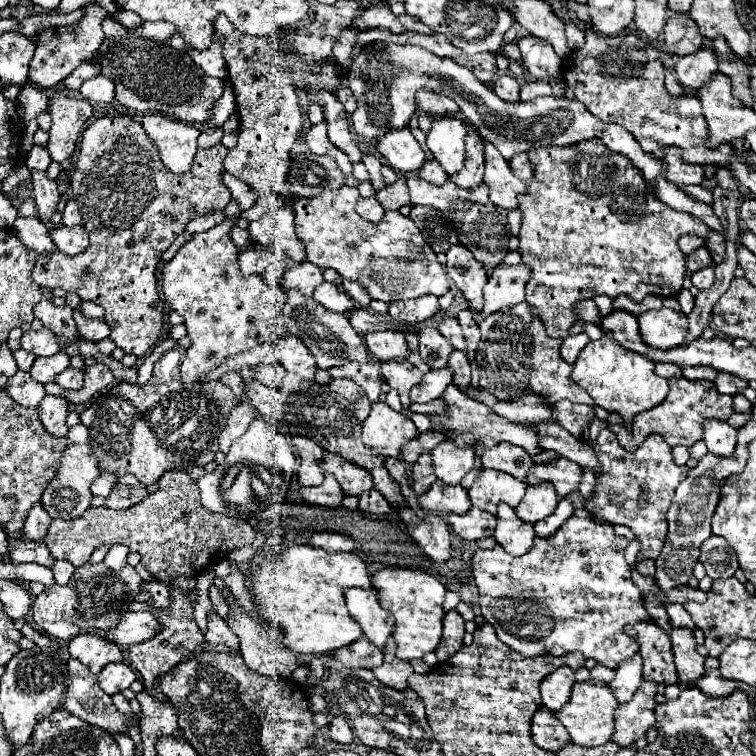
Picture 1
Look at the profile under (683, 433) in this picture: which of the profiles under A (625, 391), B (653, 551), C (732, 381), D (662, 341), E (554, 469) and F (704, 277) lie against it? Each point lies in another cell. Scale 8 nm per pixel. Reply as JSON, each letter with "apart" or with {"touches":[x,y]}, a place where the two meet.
{"A":{"touches":[651,408]},"B":{"touches":[661,436]},"C":{"touches":[720,392]},"D":"apart","E":"apart","F":"apart"}

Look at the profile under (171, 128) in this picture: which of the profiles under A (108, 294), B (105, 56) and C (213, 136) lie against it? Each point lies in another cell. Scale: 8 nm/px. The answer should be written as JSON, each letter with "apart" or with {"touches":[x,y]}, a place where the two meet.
{"A":{"touches":[159,155]},"B":{"touches":[167,116]},"C":{"touches":[196,140]}}

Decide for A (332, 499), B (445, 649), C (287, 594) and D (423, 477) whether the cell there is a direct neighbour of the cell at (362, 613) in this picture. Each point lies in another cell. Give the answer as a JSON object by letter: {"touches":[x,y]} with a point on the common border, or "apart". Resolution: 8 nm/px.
{"A":"apart","B":"apart","C":{"touches":[347,607]},"D":"apart"}

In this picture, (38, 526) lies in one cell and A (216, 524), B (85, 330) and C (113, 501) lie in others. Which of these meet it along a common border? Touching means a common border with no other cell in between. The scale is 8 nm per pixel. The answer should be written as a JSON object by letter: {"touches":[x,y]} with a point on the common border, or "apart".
{"A":{"touches":[48,528]},"B":"apart","C":"apart"}

